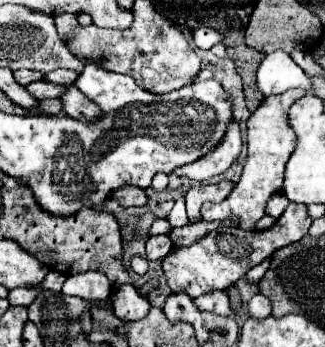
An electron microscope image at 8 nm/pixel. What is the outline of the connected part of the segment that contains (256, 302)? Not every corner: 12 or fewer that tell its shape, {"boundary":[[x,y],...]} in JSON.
{"boundary":[[262,293],[252,297],[248,313],[254,319],[266,319],[272,303]]}

